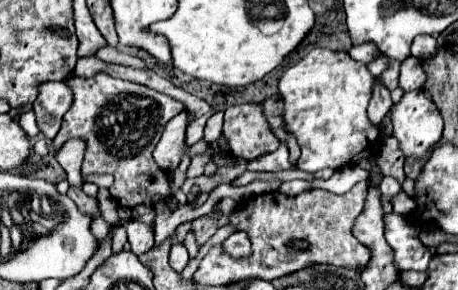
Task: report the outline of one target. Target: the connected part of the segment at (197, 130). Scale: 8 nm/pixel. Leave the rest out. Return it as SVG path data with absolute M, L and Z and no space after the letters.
M213 108L209 113L201 116L200 118L192 121L186 130L186 144L191 146L203 138L204 128L207 120L216 112L218 108Z

